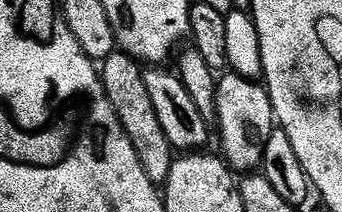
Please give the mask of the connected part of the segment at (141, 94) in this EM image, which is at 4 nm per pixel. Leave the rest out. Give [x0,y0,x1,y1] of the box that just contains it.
[98,48,176,184]

